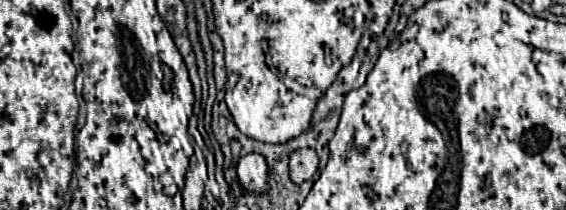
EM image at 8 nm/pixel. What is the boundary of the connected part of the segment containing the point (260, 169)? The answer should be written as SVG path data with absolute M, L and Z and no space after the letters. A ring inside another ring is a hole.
M249 153L241 157L237 165L237 177L247 191L265 191L269 179L265 159L257 153Z

